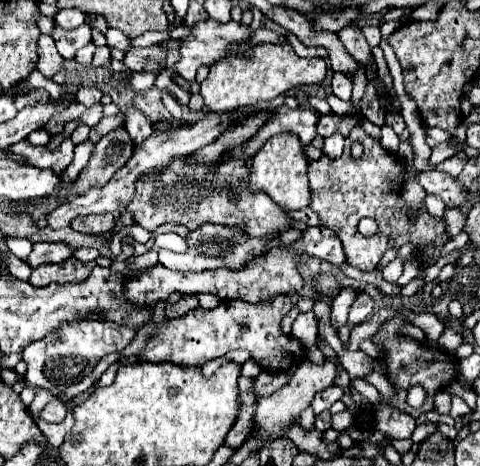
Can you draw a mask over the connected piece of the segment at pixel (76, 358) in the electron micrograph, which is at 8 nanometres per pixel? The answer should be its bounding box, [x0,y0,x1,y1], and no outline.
[23,320,137,394]

